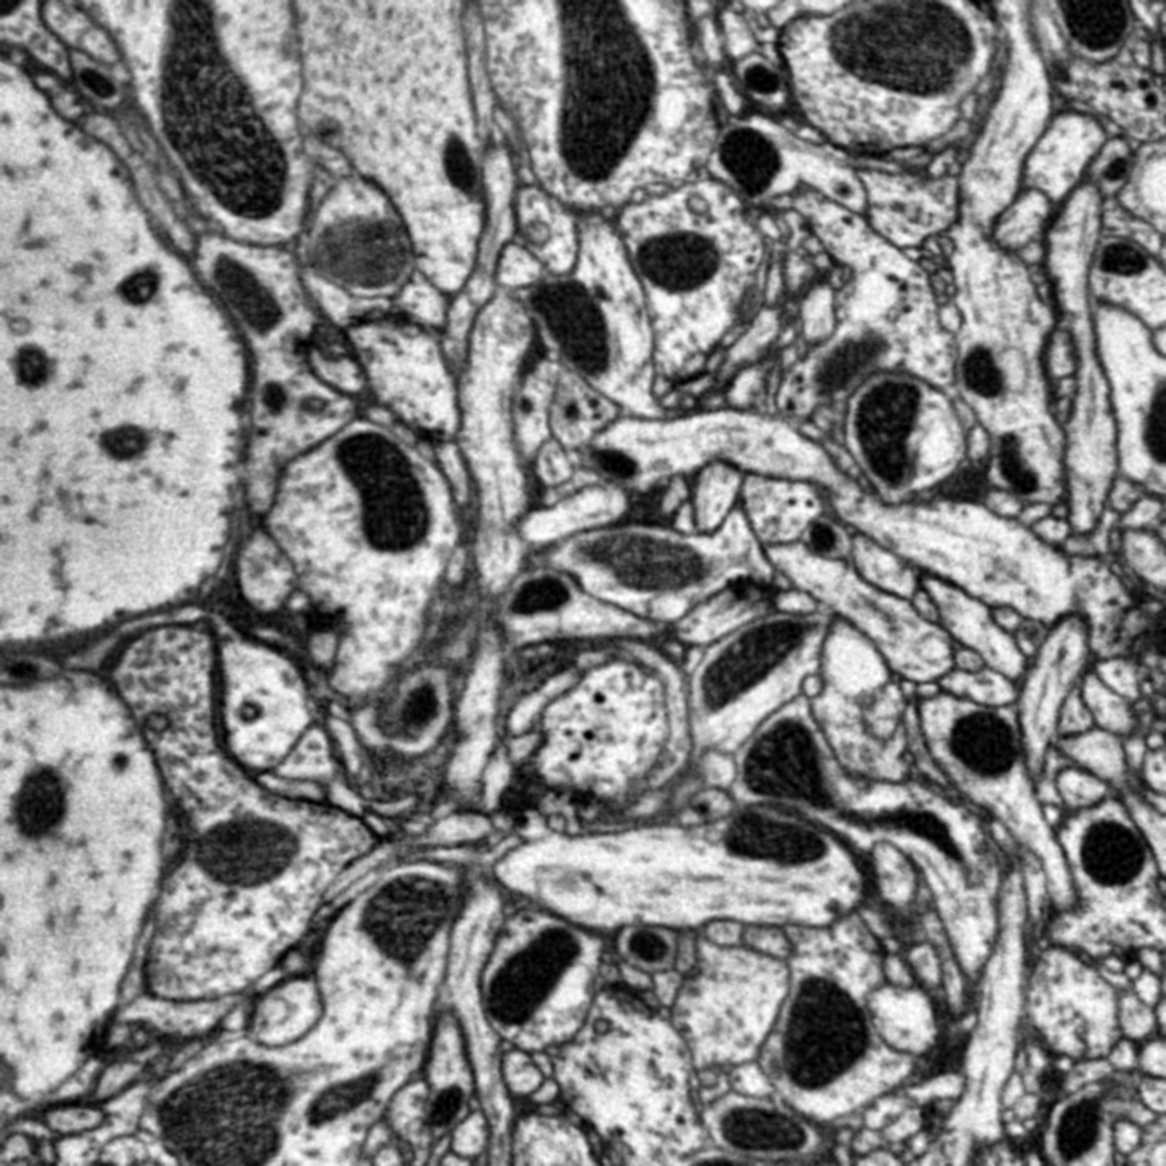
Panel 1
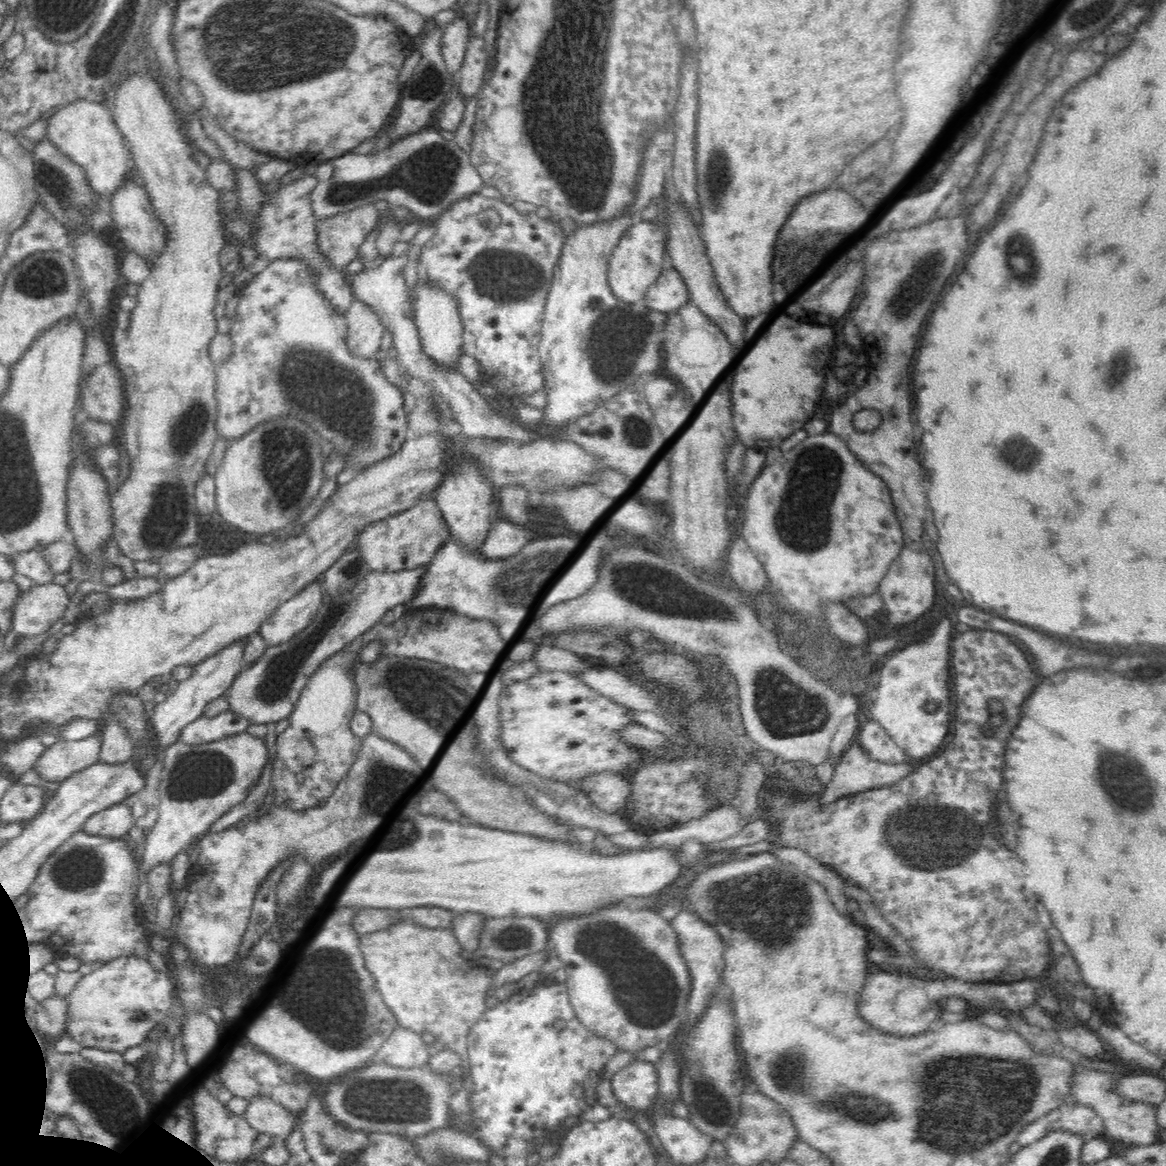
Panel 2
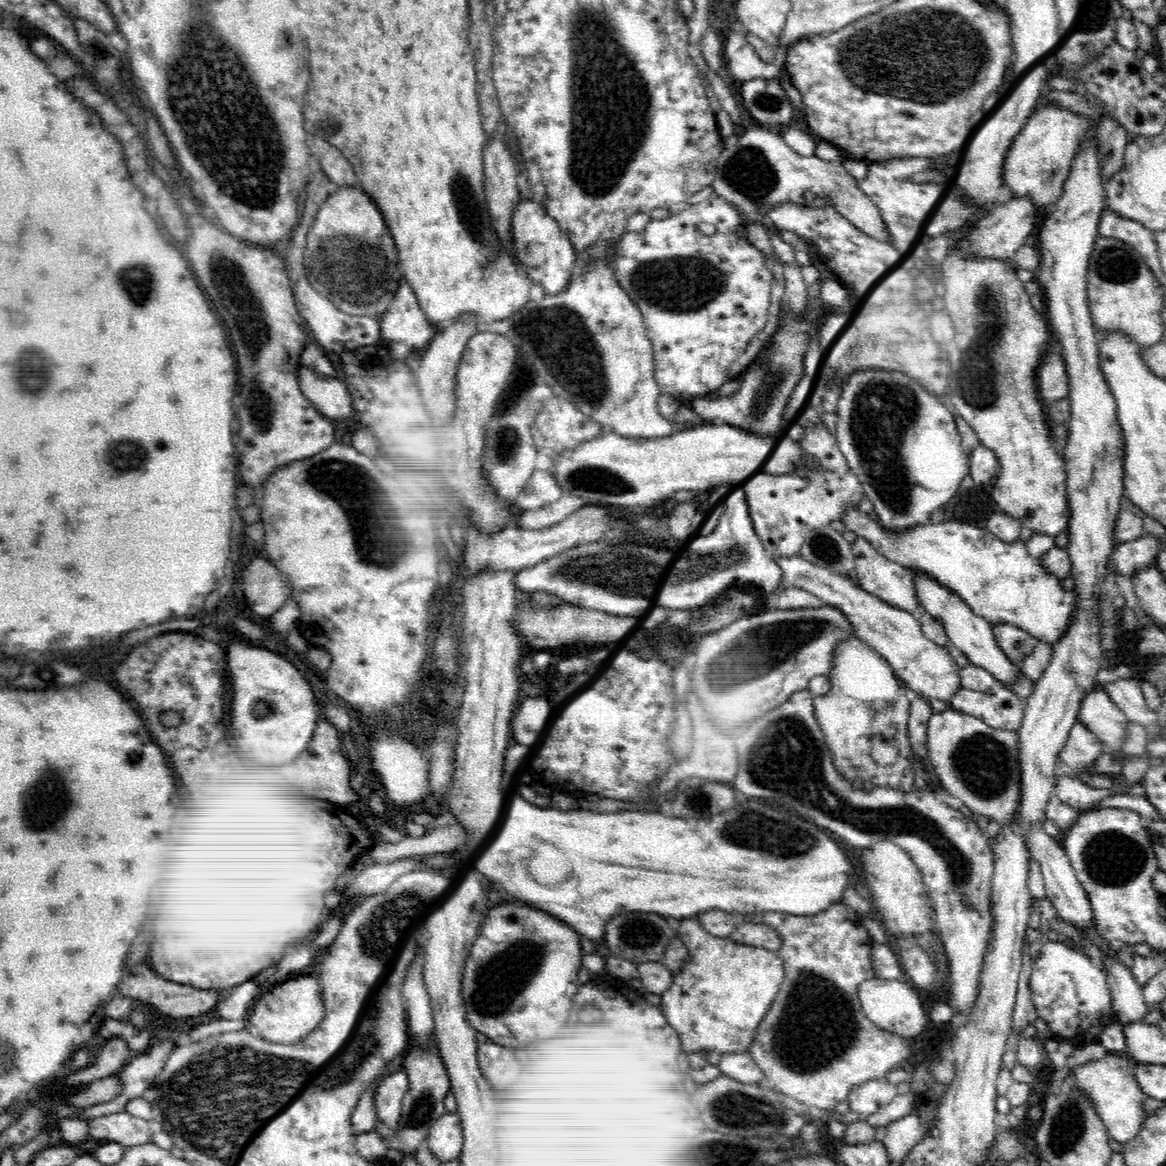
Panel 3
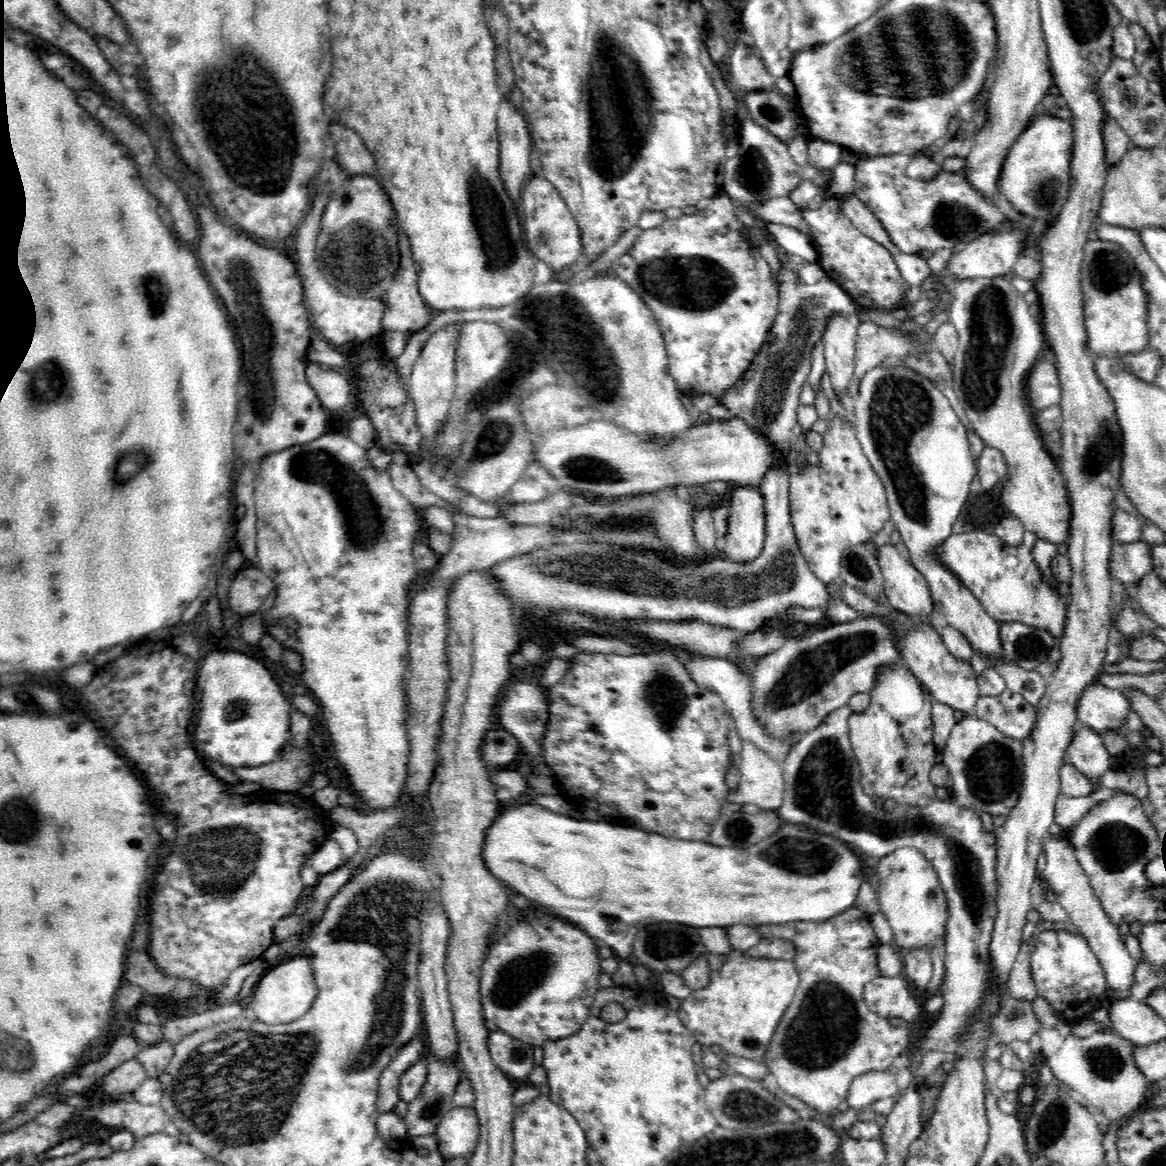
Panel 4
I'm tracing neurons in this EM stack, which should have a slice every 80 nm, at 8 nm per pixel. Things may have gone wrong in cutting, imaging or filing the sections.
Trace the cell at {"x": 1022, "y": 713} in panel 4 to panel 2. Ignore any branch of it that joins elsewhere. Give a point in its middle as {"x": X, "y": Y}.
{"x": 204, "y": 730}

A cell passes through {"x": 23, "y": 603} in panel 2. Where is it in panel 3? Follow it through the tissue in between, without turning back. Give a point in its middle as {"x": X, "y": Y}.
{"x": 1154, "y": 592}

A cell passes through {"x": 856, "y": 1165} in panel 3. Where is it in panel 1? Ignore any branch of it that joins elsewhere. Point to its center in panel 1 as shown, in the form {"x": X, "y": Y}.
{"x": 881, "y": 1165}

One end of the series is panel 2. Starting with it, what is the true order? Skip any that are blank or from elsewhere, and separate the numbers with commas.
2, 1, 3, 4

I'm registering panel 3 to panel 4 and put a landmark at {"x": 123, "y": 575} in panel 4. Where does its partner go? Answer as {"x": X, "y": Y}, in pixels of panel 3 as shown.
{"x": 140, "y": 564}

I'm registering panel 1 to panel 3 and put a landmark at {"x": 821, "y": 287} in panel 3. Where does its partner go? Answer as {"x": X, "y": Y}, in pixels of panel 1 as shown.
{"x": 811, "y": 267}

